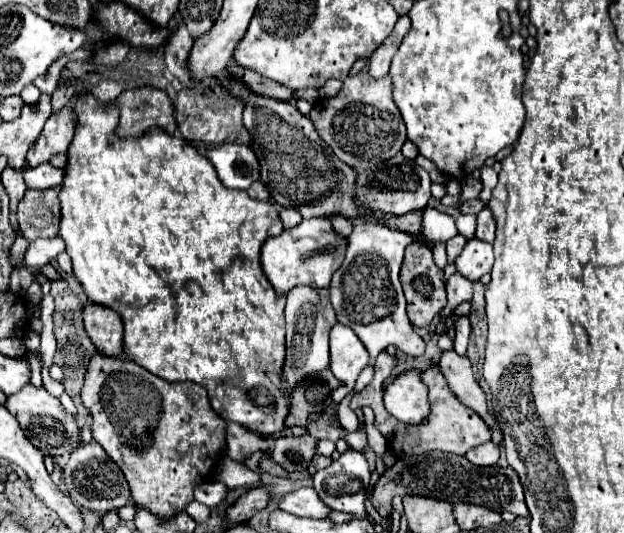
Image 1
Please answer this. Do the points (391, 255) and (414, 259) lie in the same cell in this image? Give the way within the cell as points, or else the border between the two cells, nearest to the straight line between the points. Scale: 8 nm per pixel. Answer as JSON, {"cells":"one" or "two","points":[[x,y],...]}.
{"cells":"two","points":[[415,328],[409,322],[407,316],[407,301],[404,297],[399,274],[406,249],[419,238]]}

